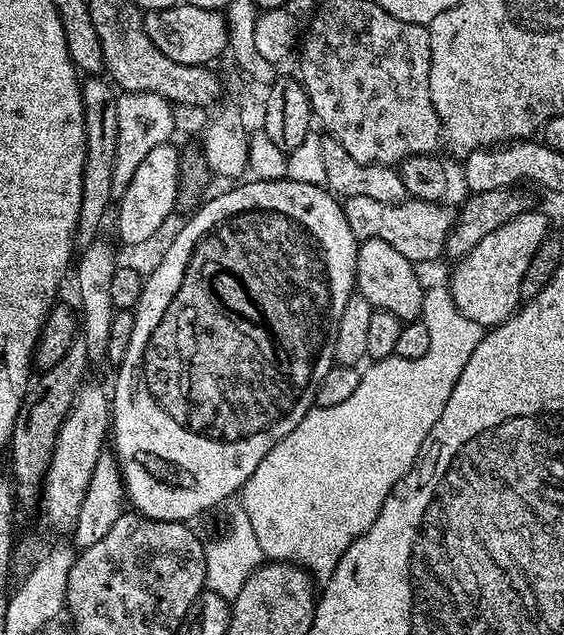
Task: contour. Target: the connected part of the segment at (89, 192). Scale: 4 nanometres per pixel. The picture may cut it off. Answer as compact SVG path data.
M89 76L81 82L83 124L85 125L85 159L83 160L83 200L79 200L76 245L84 248L98 241L105 213L115 202L111 172L115 166L115 140L119 140L118 91L104 77Z

